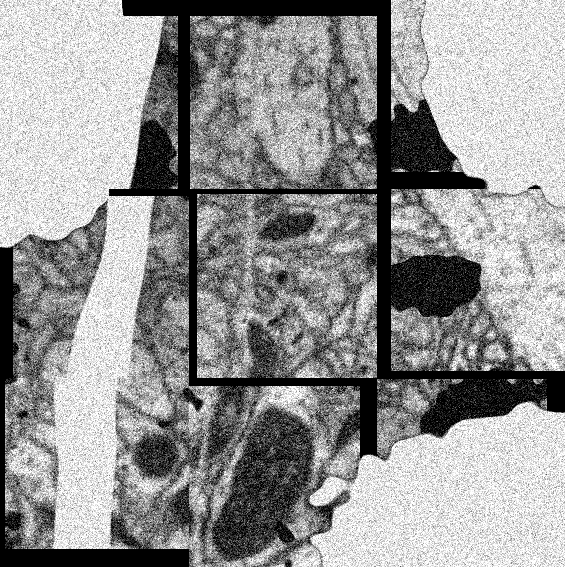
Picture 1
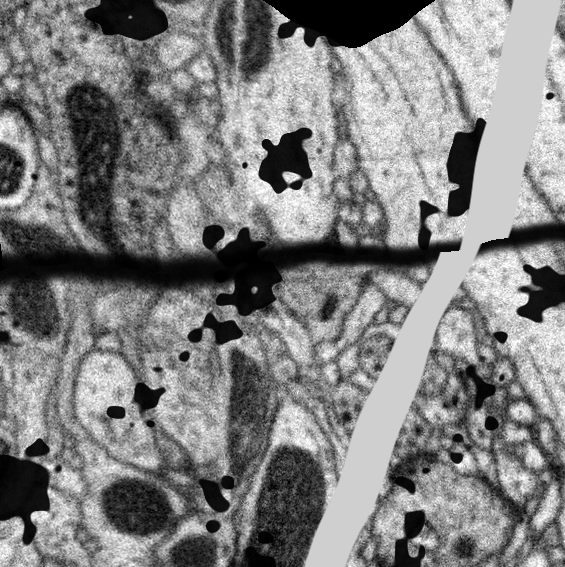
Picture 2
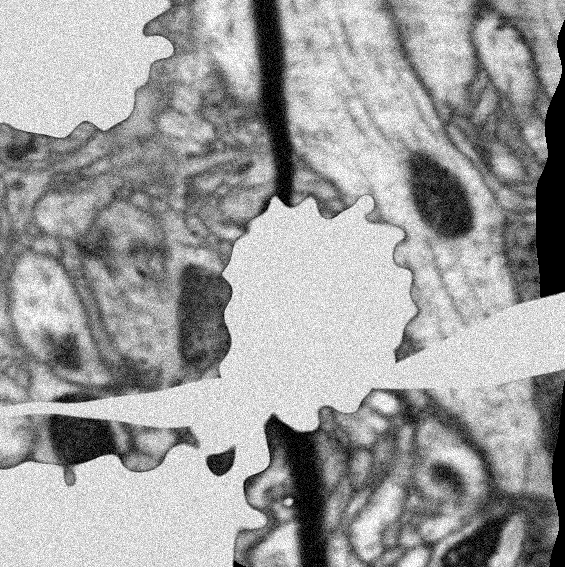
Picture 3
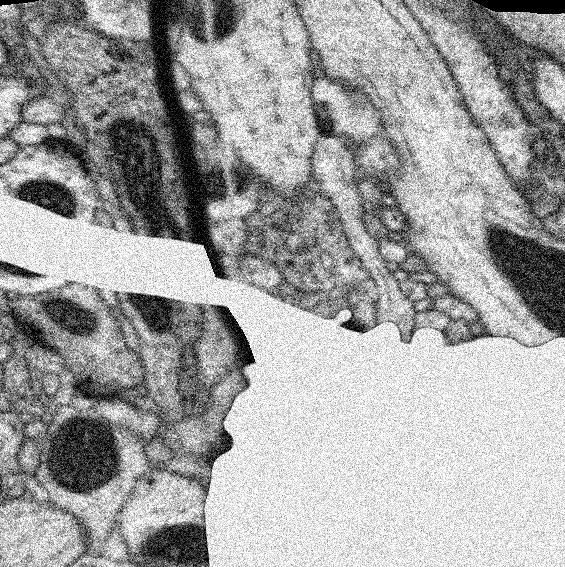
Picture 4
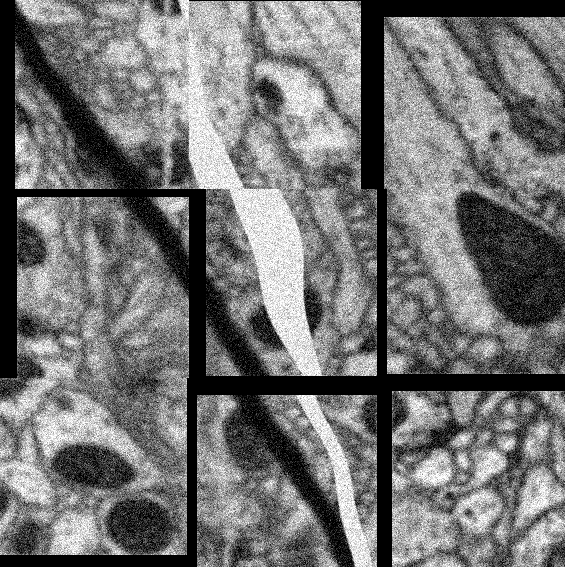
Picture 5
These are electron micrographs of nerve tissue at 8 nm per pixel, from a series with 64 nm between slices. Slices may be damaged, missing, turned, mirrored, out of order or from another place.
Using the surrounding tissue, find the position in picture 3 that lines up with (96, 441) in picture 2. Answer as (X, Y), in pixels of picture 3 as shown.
(42, 360)

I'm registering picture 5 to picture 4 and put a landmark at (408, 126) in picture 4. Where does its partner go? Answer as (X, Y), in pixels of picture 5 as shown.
(351, 105)

